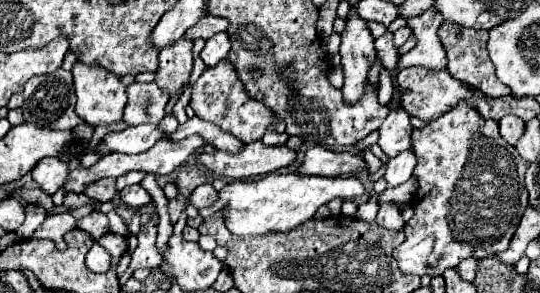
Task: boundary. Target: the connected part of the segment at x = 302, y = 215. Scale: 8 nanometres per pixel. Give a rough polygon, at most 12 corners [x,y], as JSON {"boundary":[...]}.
{"boundary":[[357,175],[233,181],[221,207],[235,235],[291,231],[333,199],[357,199]]}

